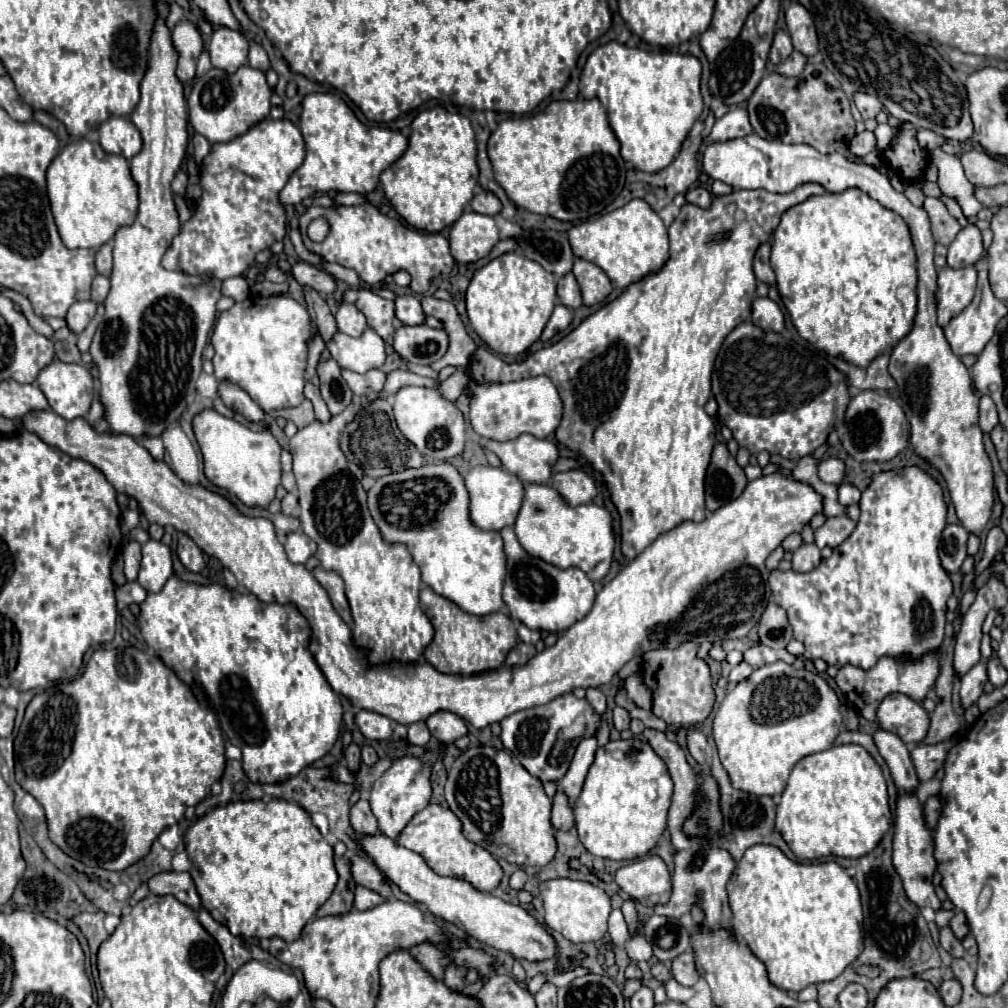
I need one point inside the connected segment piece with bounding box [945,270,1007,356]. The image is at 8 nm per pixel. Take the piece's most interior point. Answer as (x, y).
(968, 332)

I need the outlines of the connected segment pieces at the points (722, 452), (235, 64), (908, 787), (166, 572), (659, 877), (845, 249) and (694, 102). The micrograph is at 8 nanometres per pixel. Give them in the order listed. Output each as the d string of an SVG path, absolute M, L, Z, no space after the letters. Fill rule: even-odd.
M715 444L713 458L705 478L705 500L707 510L717 510L727 502L739 498L745 490L747 478L743 468L735 462L735 458L727 452L725 444Z
M221 26L211 36L209 54L211 54L211 64L215 68L225 72L235 72L247 64L249 42L241 32Z
M877 730L873 734L873 740L879 748L879 754L885 758L885 762L891 770L893 782L899 788L899 792L915 794L919 780L915 776L915 766L913 766L911 752L909 752L907 744L899 736L885 732L885 730Z
M157 540L145 542L137 582L147 592L159 592L171 576L173 576L173 558L171 558L169 546Z
M659 856L635 860L617 870L615 882L643 906L665 904L671 896L671 874Z
M857 188L839 194L827 192L789 208L771 238L771 268L799 336L829 356L843 358L859 368L867 368L911 330L917 312L916 264L909 228L903 218Z
M609 42L605 46L599 46L593 56L589 56L587 66L601 66L601 84L607 86L609 102L607 102L607 114L611 128L615 136L621 142L621 156L625 162L631 162L635 170L641 172L659 172L667 168L675 154L681 150L683 140L687 138L693 122L703 112L703 96L699 90L701 82L701 62L687 54L673 54L673 52L645 52L639 48L627 48L619 42Z

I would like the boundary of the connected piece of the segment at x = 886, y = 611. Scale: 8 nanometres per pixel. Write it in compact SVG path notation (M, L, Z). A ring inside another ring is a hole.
M917 466L903 468L899 472L881 472L881 474L873 476L871 486L861 494L859 508L861 508L861 516L859 516L859 522L857 522L857 528L853 530L853 534L841 546L837 546L833 550L831 558L821 560L821 564L815 570L811 570L807 574L795 574L793 570L771 572L769 584L771 584L771 590L773 590L773 598L779 606L783 606L787 610L789 622L791 622L793 632L795 632L795 640L805 644L803 656L807 660L821 658L829 666L837 666L837 668L855 666L855 668L861 668L861 670L871 670L883 656L907 658L907 660L919 662L925 654L937 652L941 648L941 644L945 642L945 612L947 612L947 600L953 594L953 584L949 580L949 574L943 570L943 566L939 562L939 552L937 552L939 538L941 538L941 532L945 528L945 516L947 516L947 506L945 506L945 500L943 500L941 486L929 474L919 470Z

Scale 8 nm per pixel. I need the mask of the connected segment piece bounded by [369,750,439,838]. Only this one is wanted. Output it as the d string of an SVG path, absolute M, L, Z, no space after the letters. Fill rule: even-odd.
M427 750L423 758L399 758L373 784L369 804L371 804L371 810L377 818L377 822L379 822L381 834L385 834L389 838L397 838L399 830L403 830L403 826L413 818L413 814L417 814L419 810L423 810L429 804L429 798L431 798L429 774L431 774L431 764L435 762L437 756L439 756L439 752Z

